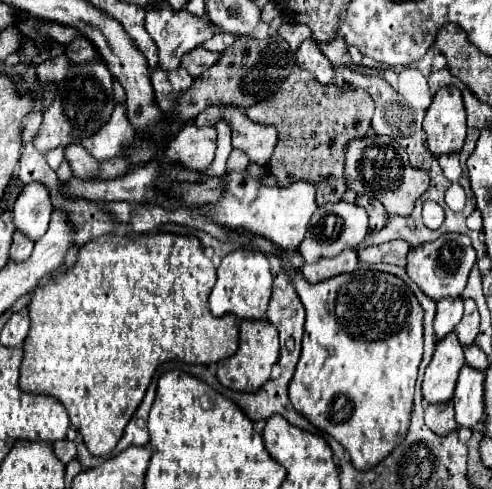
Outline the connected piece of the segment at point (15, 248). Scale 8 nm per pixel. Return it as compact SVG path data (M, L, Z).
M14 233L14 243L10 249L10 259L12 261L26 261L32 253L34 243L28 241L28 237L24 237L22 233Z

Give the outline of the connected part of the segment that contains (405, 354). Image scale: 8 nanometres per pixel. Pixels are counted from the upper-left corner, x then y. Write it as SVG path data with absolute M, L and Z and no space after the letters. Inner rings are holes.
M284 263L294 287L306 307L306 329L302 355L290 381L290 401L300 415L328 435L332 435L352 459L358 471L376 467L396 449L410 427L414 383L422 361L422 309L412 289L398 277L380 271L354 271L322 283L308 283L296 269Z

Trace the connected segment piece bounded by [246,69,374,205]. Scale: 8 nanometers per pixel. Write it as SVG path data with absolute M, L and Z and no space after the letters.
M294 69L286 79L284 85L268 99L252 105L246 109L246 115L254 119L256 123L274 125L278 129L278 145L274 151L274 157L268 165L268 171L278 179L280 187L288 187L294 181L312 181L316 185L316 203L334 203L340 201L346 191L346 179L344 179L344 147L352 139L360 139L368 135L370 121L374 115L374 101L364 89L356 87L338 87L338 85L320 85L310 73L304 73L302 69Z

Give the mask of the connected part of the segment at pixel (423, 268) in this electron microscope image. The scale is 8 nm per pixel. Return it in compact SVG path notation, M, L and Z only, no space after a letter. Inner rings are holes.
M446 233L432 243L412 247L408 253L406 271L408 271L408 277L424 291L424 295L438 301L440 297L460 297L462 295L474 261L476 261L476 253L472 249L470 239L466 235Z

